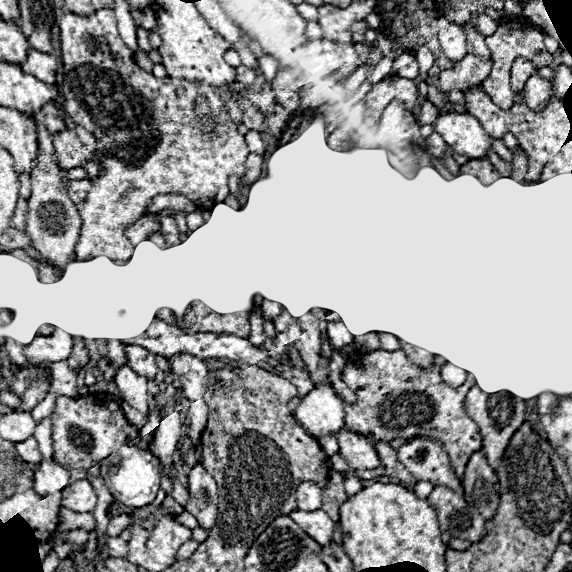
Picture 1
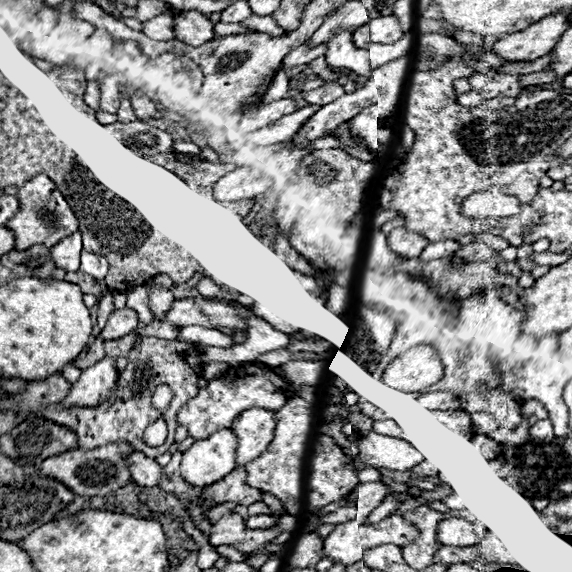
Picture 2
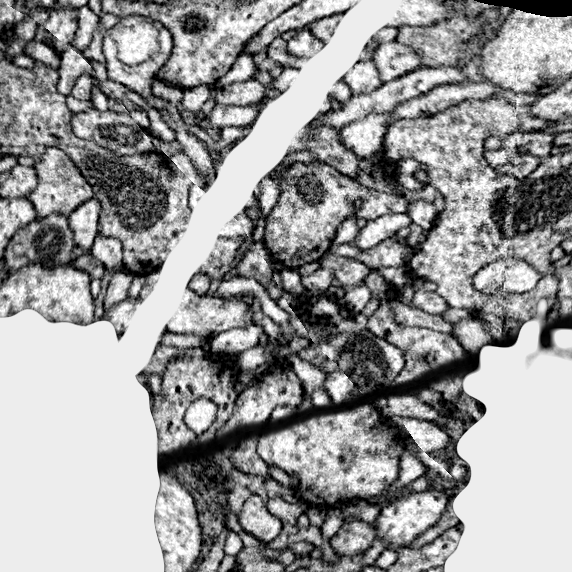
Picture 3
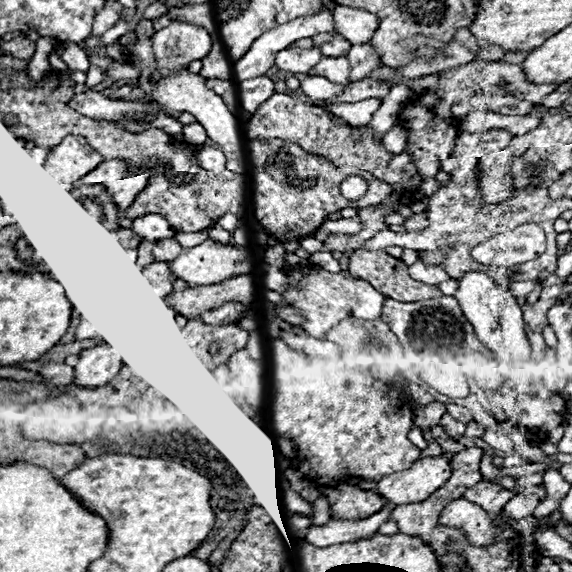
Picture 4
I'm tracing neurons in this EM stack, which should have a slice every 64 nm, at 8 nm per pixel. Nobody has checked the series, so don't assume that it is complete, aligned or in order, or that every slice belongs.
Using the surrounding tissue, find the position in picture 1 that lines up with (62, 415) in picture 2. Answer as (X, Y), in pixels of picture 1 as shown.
(457, 475)

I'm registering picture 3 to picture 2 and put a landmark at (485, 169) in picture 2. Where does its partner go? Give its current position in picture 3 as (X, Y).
(502, 238)

